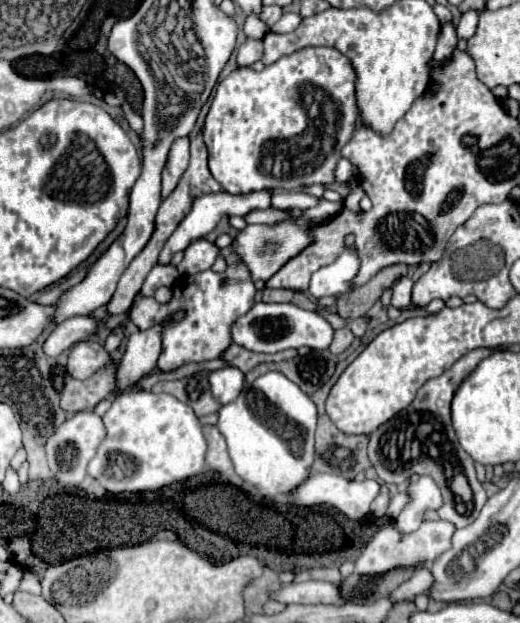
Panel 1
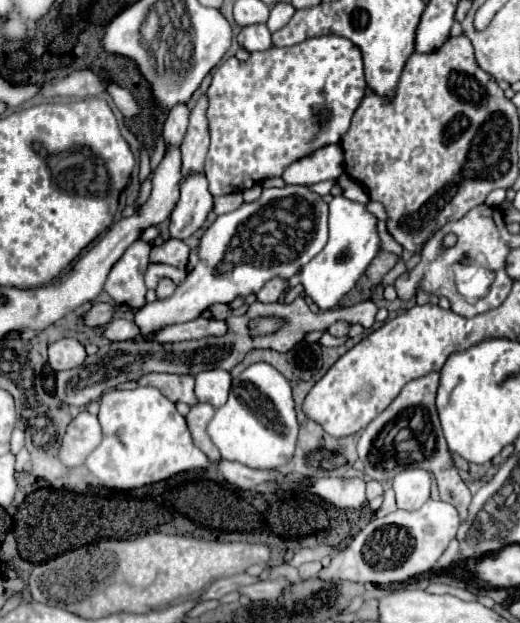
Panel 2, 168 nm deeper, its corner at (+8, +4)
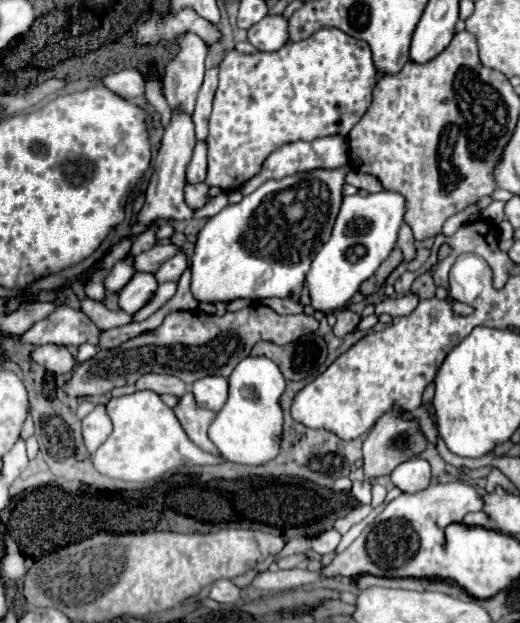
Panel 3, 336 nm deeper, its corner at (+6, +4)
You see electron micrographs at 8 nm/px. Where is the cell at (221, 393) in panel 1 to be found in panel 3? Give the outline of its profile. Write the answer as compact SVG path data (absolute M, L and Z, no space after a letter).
M216 375L198 379L192 389L194 389L198 407L210 409L210 411L220 411L228 397L228 381L224 377L216 377Z

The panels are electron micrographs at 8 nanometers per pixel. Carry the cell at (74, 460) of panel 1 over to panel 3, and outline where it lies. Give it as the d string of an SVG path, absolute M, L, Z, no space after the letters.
M96 405L96 409L82 419L82 437L88 445L90 455L110 437L112 433L112 421L106 413L104 405Z

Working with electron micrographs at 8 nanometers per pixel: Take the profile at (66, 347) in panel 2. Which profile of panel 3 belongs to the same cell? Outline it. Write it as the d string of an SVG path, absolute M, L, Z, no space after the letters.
M40 345L32 351L32 361L42 365L44 369L62 375L74 367L74 357L68 353L66 347L60 345Z

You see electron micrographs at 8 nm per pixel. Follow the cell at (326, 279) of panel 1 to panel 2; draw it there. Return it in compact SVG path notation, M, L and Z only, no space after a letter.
M334 197L330 201L330 239L326 247L288 280L288 289L300 283L306 295L320 307L320 311L334 309L338 301L356 285L370 261L378 255L380 241L376 235L376 217L366 211L362 203Z

